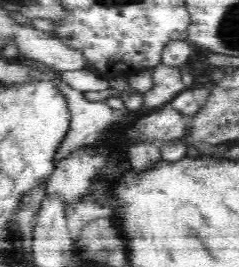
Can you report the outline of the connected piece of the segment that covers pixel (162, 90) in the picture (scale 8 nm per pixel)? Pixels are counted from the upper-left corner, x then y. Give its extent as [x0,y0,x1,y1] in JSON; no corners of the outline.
[139,66,186,110]

